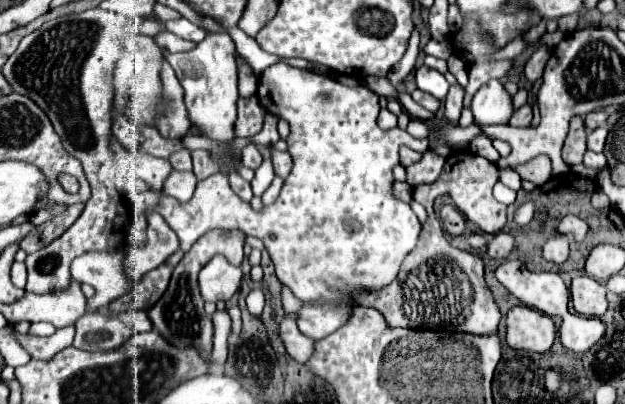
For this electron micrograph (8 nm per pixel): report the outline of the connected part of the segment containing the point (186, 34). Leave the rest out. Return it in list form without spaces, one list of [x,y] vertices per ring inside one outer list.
[[[184,17],[174,19],[174,21],[166,21],[164,25],[166,25],[166,29],[170,29],[174,35],[178,35],[178,37],[182,37],[182,39],[200,41],[200,39],[206,37],[206,33],[204,33],[200,27],[196,27],[194,23],[190,23],[190,21],[184,19]]]

